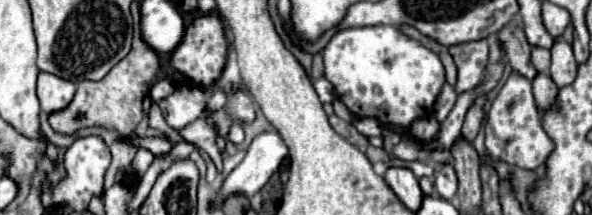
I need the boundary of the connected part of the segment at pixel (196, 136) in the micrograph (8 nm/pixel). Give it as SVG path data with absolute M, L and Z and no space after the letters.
M203 117L195 119L193 123L189 123L189 127L183 127L183 129L177 131L177 133L179 133L183 139L195 143L201 151L211 153L211 159L213 159L213 161L217 163L217 167L221 169L221 151L219 151L217 143L215 143L215 131L209 127L209 123L207 123Z

